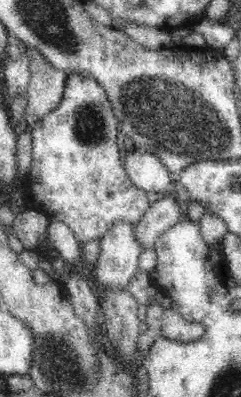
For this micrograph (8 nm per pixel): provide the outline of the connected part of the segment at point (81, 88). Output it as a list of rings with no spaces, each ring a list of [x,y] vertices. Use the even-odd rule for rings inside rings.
[[[67,74],[59,105],[28,130],[32,137],[33,161],[27,176],[27,191],[32,205],[50,213],[54,222],[67,225],[79,244],[101,239],[115,222],[126,221],[136,226],[143,219],[150,205],[147,194],[133,185],[124,171],[117,146],[119,120],[113,114],[105,88],[91,78],[91,74]]]

